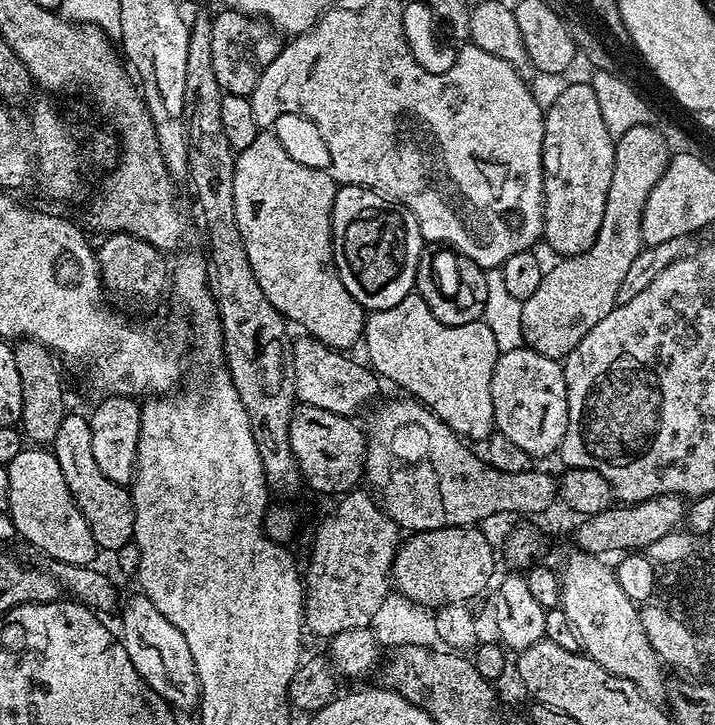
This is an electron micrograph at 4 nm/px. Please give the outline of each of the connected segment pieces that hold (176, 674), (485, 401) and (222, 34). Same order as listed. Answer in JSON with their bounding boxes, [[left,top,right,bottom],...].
[[103,592,200,709],[362,294,500,442],[210,8,282,97]]

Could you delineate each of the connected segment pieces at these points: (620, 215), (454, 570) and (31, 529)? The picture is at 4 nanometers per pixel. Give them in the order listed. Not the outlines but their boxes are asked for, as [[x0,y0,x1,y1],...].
[[522,124,670,361],[390,526,498,610],[6,446,98,564]]

